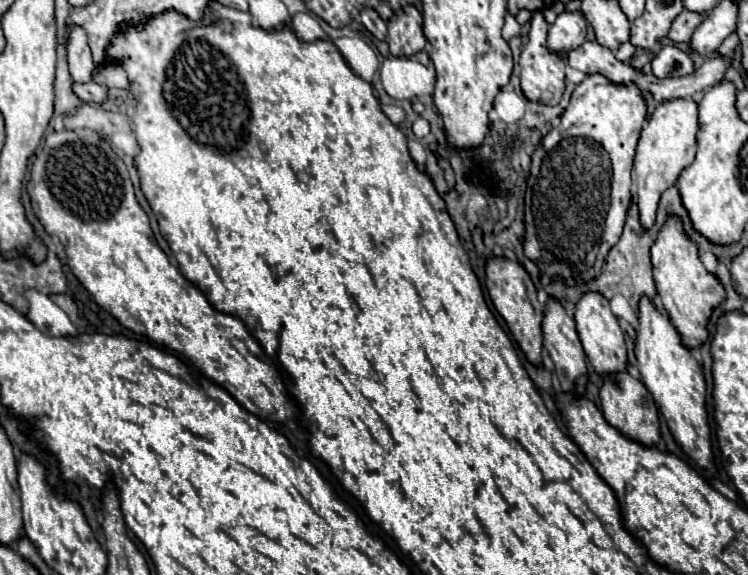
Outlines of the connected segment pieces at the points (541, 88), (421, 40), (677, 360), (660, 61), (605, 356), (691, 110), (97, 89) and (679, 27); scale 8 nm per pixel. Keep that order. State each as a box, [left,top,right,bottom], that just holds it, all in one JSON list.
[[520,13,566,105],[388,5,426,57],[634,295,716,477],[652,45,694,79],[574,291,626,373],[636,99,698,229],[72,81,108,103],[668,11,706,43]]

